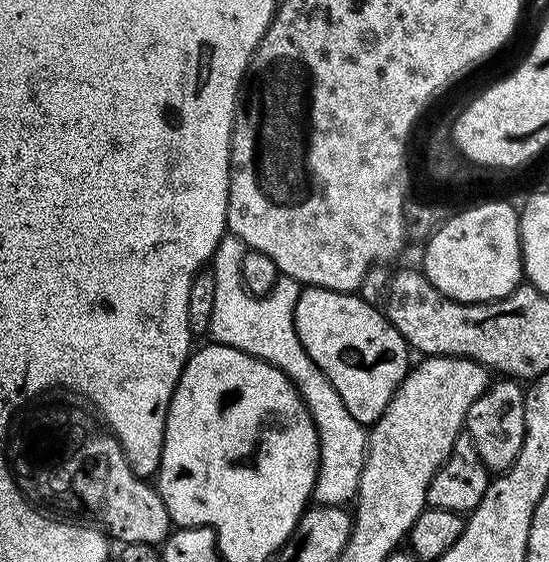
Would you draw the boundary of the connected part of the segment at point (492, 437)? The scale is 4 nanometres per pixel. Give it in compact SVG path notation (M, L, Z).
M513 379L493 382L478 401L467 411L465 432L474 441L474 447L489 472L507 471L521 452L525 437L525 401L523 386Z

